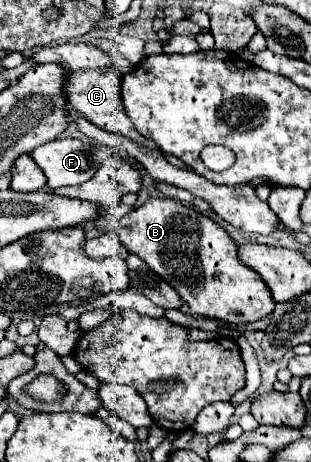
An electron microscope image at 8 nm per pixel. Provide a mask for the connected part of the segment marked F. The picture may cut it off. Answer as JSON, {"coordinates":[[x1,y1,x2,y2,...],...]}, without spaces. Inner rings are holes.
{"coordinates":[[58,138,48,144,38,146,36,150,32,150,30,156,44,172,44,176,48,180,48,188,54,190,60,186,74,186,74,184,82,184,82,182,90,180,98,172,100,164,110,156,110,148,100,148,100,144,82,142,76,138]]}

